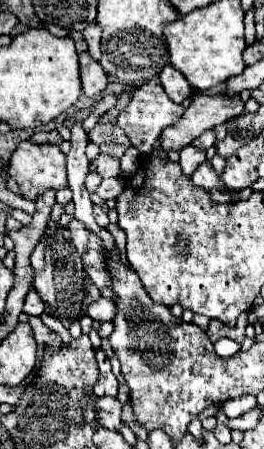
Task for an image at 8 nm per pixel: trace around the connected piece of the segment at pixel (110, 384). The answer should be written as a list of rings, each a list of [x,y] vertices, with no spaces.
[[[99,347],[99,349],[95,349],[95,355],[97,355],[97,363],[99,363],[101,375],[99,375],[99,381],[93,387],[93,391],[97,393],[97,397],[103,397],[103,395],[115,397],[119,383],[117,383],[117,377],[113,375],[113,371],[111,371],[111,363],[107,359],[107,353]]]

